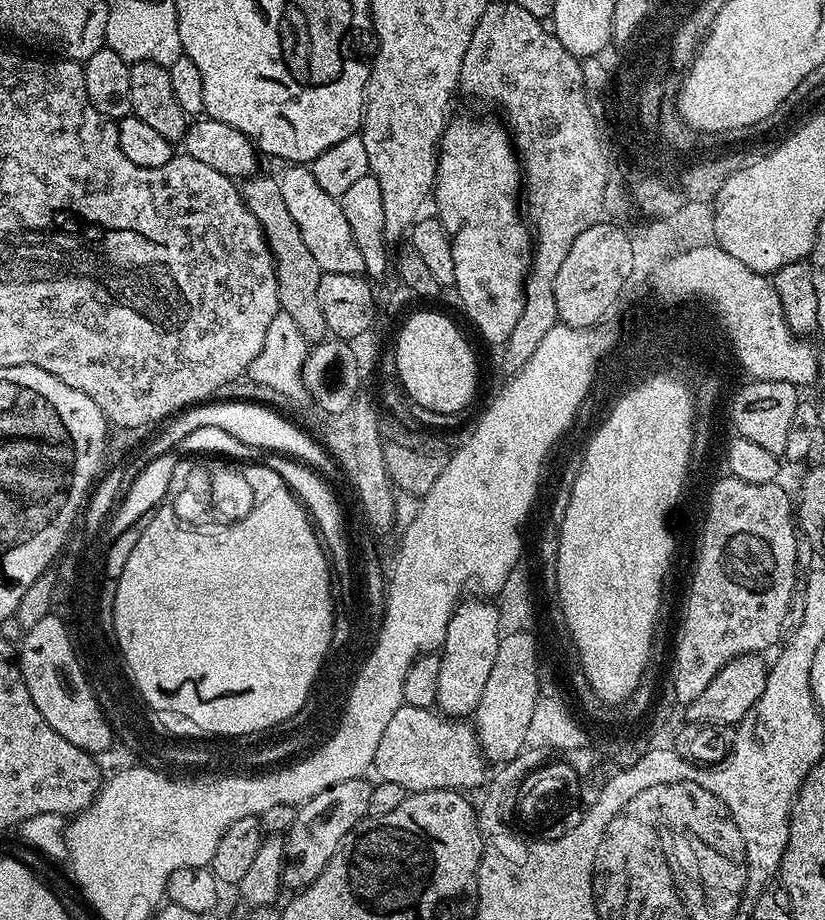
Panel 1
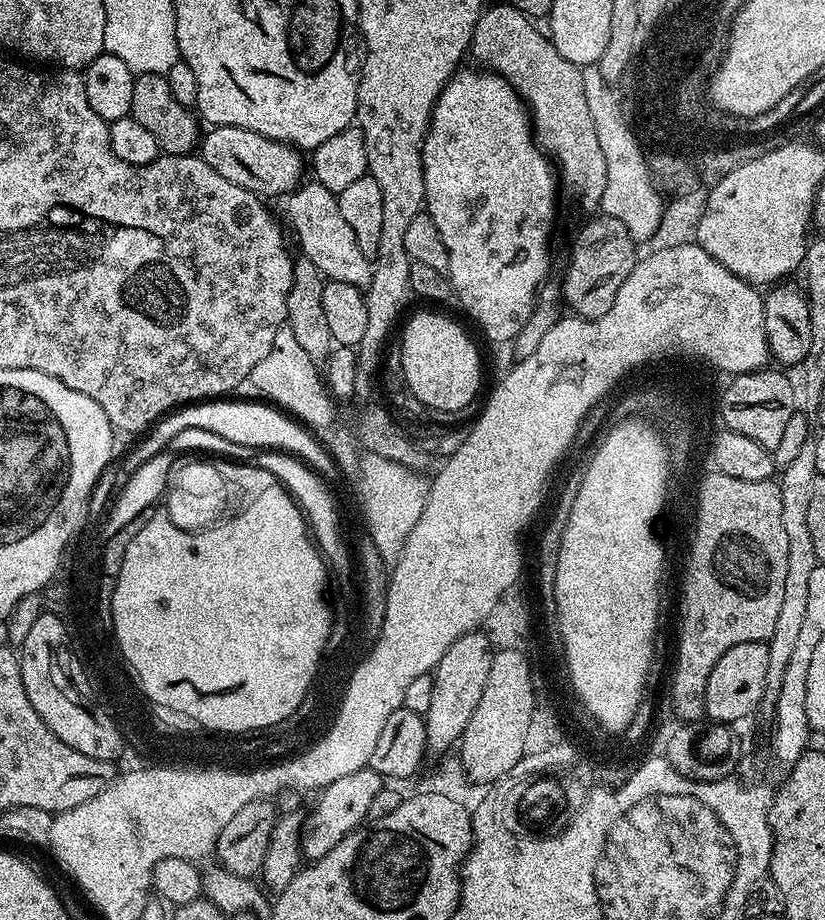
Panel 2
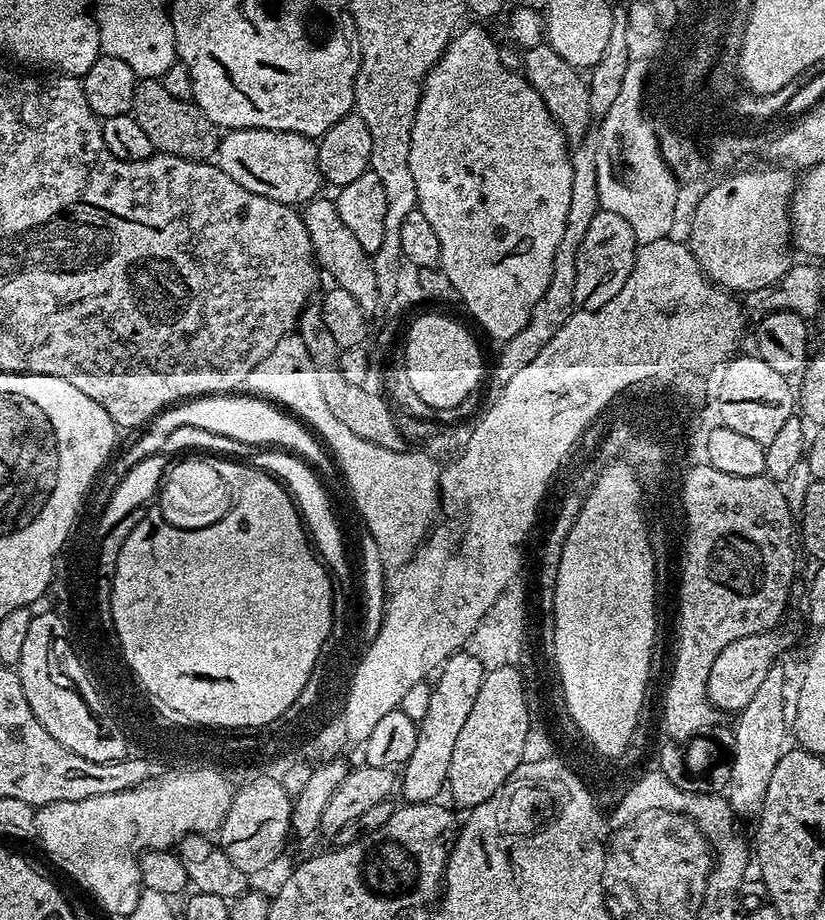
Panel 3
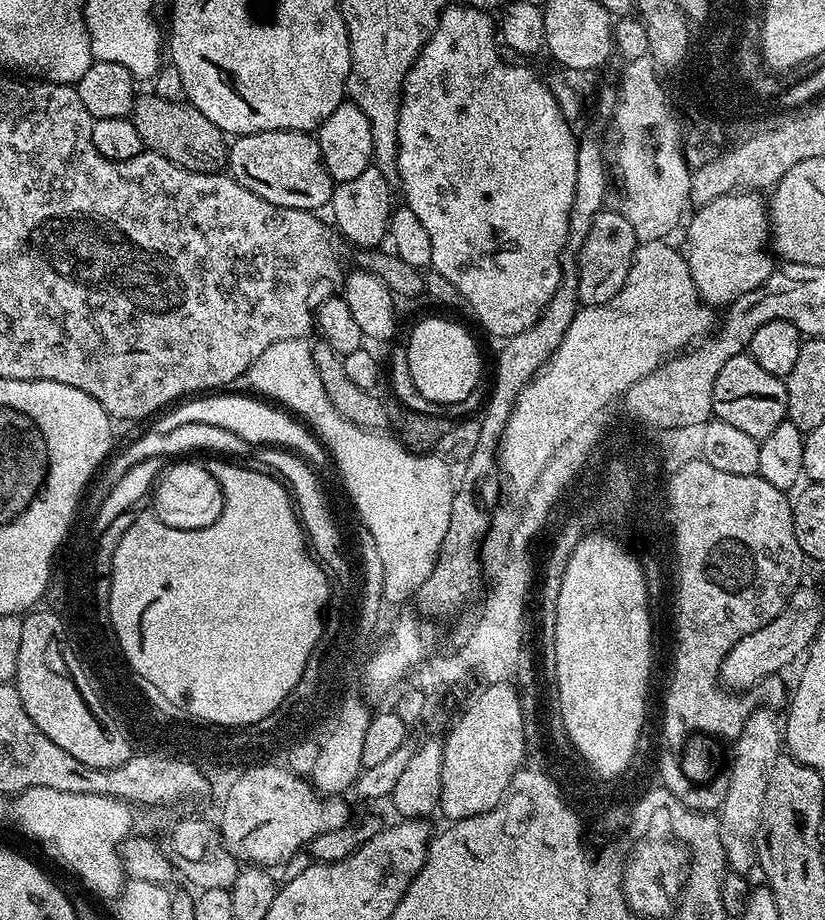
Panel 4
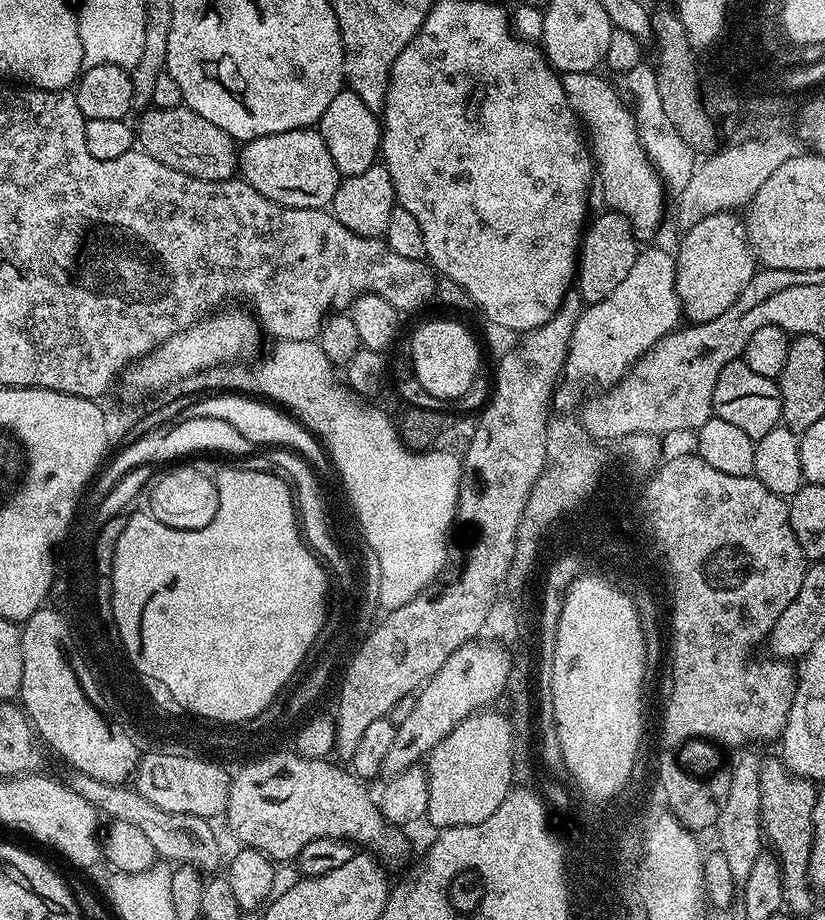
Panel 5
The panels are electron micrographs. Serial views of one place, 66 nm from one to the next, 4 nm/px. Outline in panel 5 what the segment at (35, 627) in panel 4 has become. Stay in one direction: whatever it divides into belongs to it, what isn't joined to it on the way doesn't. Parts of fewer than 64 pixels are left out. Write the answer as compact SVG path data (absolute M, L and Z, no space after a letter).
M41 606L29 620L23 621L20 633L22 682L19 703L28 713L37 737L49 749L52 747L69 764L69 769L98 778L98 782L124 784L127 776L129 779L135 773L142 753L133 743L129 743L126 735L108 735L99 716L88 707L89 700L84 700L67 665L60 660L60 648L56 648L56 644L60 644L60 632L64 632L60 613L47 606Z

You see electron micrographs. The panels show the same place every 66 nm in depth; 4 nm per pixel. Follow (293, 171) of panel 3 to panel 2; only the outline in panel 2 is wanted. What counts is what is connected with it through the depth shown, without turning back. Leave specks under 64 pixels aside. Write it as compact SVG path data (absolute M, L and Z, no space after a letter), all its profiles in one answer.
M218 124L209 127L203 133L198 145L198 155L200 159L210 166L210 170L218 170L222 178L227 178L229 182L234 182L234 186L242 186L247 192L255 192L261 198L268 196L287 197L289 192L293 192L301 183L300 175L306 172L306 164L300 161L301 153L293 148L291 144L283 144L280 140L271 140L254 130L246 130L238 126L226 126Z

